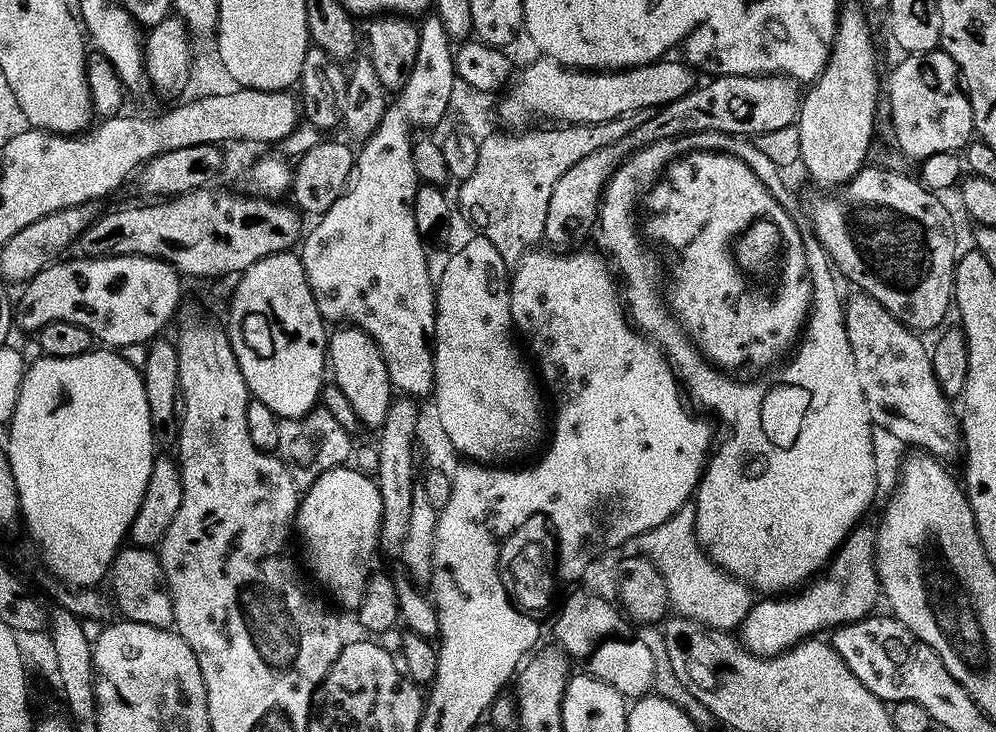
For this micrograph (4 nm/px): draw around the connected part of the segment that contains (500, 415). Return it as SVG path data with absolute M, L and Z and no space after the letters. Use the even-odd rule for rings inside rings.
M476 234L476 237L473 240L468 240L464 245L461 246L460 249L457 250L456 253L453 254L452 257L449 258L448 261L444 264L444 273L441 274L440 280L438 276L438 283L435 285L434 291L436 293L436 319L434 321L434 347L432 350L432 361L434 362L434 386L432 387L432 396L434 397L434 401L436 400L436 420L440 423L439 431L446 437L450 438L450 442L452 443L453 453L462 455L461 457L467 458L472 462L479 462L481 464L486 464L489 466L499 465L501 462L512 462L515 456L520 456L524 451L527 450L528 447L531 446L532 443L536 440L536 435L540 432L540 396L536 393L536 384L537 381L534 379L532 381L532 376L528 373L528 368L526 365L520 361L520 356L516 353L516 348L512 345L512 336L514 337L514 325L512 322L512 307L510 306L510 302L508 301L510 295L510 284L509 284L509 269L506 267L504 263L504 259L502 258L502 254L498 250L494 250L494 242L490 242L485 238L482 234Z

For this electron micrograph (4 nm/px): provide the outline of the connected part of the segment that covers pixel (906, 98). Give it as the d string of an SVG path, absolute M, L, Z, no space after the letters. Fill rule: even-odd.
M943 50L934 52L913 52L903 57L904 61L886 76L886 100L892 111L892 132L896 135L896 144L916 162L943 152L959 153L968 147L974 136L972 126L972 107L960 82L960 73L956 70L954 58Z

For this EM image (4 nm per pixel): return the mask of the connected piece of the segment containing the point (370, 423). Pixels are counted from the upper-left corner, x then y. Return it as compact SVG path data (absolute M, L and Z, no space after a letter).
M340 326L336 333L328 336L326 349L326 364L330 369L330 376L336 379L336 388L344 395L346 403L352 407L352 412L372 430L379 429L383 424L388 407L394 399L394 389L386 362L380 357L380 351L372 339L358 327Z

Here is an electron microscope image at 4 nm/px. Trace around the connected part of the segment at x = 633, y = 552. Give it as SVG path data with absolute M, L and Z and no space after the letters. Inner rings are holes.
M679 508L662 526L638 534L622 545L628 558L647 558L664 575L668 586L669 605L679 615L697 620L712 630L732 630L744 623L753 606L754 592L745 581L725 571L705 552L696 537L696 509Z

